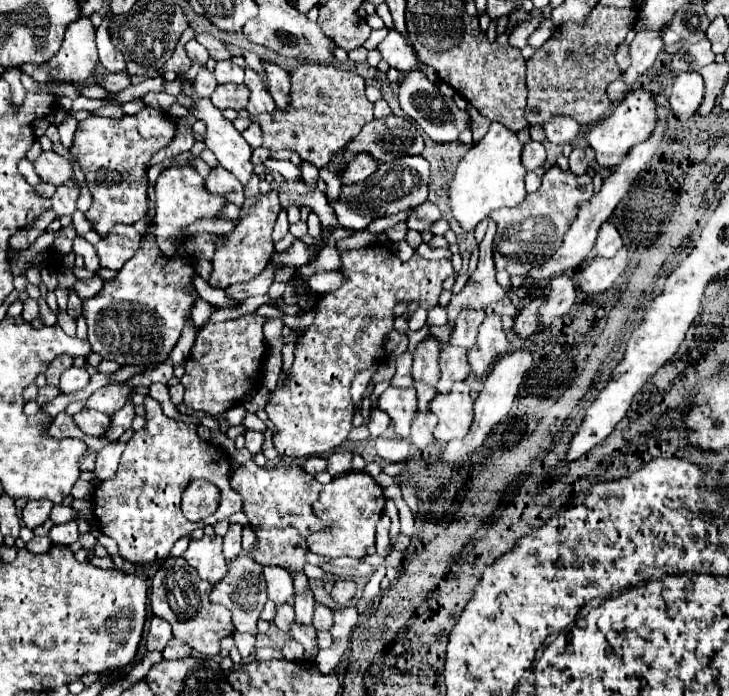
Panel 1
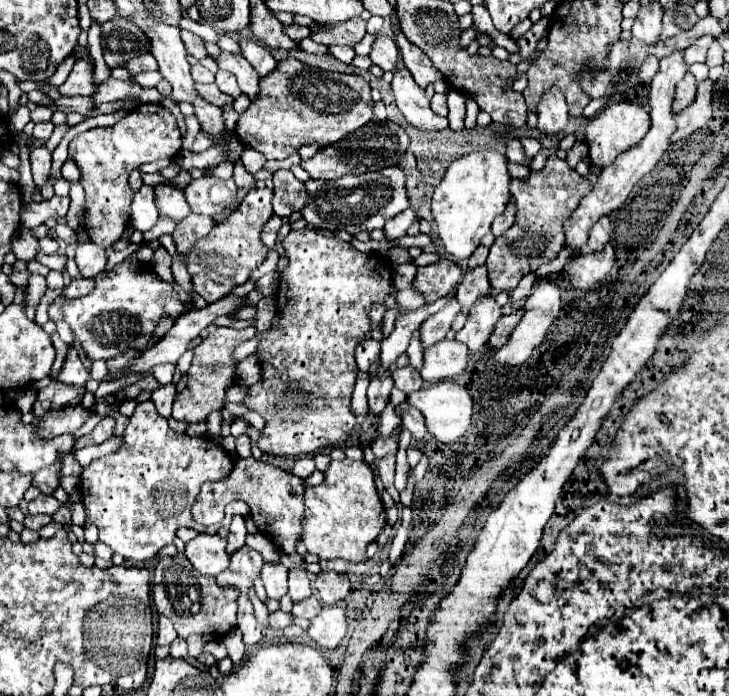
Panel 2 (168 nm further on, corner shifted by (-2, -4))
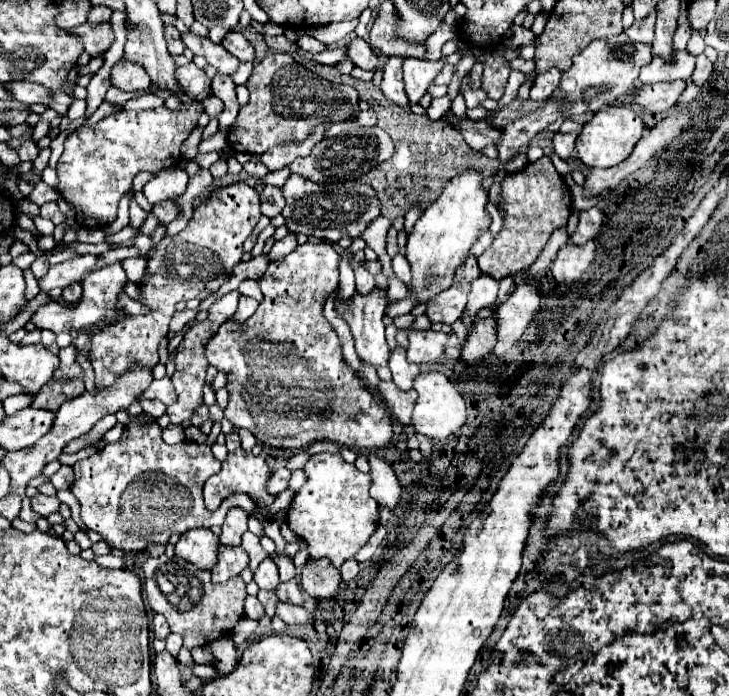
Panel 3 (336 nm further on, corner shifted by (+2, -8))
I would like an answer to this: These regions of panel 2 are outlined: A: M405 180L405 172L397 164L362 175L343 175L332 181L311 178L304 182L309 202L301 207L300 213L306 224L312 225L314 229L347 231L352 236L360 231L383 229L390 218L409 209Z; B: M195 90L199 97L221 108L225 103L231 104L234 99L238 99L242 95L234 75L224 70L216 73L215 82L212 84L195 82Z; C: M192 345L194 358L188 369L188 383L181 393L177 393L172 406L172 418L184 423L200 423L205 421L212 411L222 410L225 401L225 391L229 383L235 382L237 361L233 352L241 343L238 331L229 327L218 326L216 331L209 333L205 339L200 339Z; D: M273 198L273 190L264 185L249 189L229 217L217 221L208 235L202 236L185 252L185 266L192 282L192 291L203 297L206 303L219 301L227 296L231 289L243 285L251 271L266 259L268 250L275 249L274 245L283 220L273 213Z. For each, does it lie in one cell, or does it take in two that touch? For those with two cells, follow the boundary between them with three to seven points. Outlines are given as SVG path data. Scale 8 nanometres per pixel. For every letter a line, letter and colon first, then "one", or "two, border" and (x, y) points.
A: one
B: two, border (215, 82), (223, 92), (233, 99)
C: one
D: two, border (274, 215), (262, 226), (260, 231), (260, 241), (269, 249)

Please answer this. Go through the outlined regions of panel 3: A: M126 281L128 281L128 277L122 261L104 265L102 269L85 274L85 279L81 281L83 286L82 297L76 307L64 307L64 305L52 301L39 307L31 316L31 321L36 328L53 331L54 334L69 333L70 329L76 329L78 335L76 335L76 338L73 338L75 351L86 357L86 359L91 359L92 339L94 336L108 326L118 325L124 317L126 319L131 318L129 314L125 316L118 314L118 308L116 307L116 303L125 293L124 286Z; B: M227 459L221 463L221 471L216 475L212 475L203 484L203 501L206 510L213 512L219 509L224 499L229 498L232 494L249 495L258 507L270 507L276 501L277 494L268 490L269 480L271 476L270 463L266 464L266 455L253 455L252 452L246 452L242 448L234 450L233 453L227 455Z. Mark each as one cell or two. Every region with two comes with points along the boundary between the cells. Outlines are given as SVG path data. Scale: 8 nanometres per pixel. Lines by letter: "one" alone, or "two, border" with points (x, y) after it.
A: one
B: one

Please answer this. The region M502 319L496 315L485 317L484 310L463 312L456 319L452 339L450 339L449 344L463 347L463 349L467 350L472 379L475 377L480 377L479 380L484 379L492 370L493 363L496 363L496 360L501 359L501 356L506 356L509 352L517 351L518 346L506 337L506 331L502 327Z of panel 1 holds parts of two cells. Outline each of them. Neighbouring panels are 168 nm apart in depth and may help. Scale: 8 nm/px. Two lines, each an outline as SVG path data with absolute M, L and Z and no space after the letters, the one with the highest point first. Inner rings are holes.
M484 310L463 312L456 319L452 339L450 339L449 344L469 350L476 343L478 327L480 327L484 318Z
M496 315L487 316L478 327L476 343L467 350L472 379L475 377L480 377L479 380L484 379L496 360L509 352L517 351L518 346L506 337L502 319Z

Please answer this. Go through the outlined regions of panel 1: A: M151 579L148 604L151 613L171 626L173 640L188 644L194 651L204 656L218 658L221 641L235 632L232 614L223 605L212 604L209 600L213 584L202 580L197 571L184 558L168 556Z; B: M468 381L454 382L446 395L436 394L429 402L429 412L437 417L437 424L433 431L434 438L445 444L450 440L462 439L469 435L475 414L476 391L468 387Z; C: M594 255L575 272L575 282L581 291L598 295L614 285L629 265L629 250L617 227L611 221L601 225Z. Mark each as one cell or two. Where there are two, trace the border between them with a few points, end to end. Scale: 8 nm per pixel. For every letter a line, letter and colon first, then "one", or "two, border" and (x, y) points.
A: one
B: one
C: two, border (624, 248), (622, 247), (611, 257), (594, 255)

